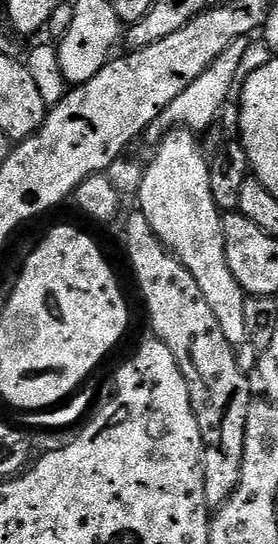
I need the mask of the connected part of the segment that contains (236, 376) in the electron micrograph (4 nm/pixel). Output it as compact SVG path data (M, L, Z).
M133 212L126 218L124 246L128 249L128 262L148 309L151 333L174 352L174 360L178 360L178 368L188 385L190 404L204 441L204 495L209 507L219 508L238 488L242 476L246 416L254 401L249 375L238 364L236 350L226 340L226 332L222 332L210 300L202 296L198 280L162 244L144 214Z

